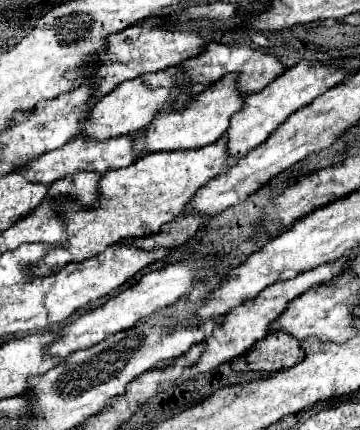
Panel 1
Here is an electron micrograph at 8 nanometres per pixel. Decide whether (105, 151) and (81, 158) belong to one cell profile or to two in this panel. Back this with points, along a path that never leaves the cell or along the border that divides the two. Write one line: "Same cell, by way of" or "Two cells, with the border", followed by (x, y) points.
Same cell, by way of (97, 148)

